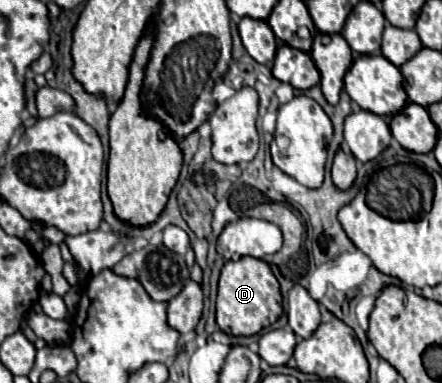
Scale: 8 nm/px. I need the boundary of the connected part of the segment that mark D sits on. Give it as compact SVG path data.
M243 256L237 262L225 262L217 292L217 324L225 334L251 336L261 332L284 313L281 302L280 284L267 262L249 256Z

